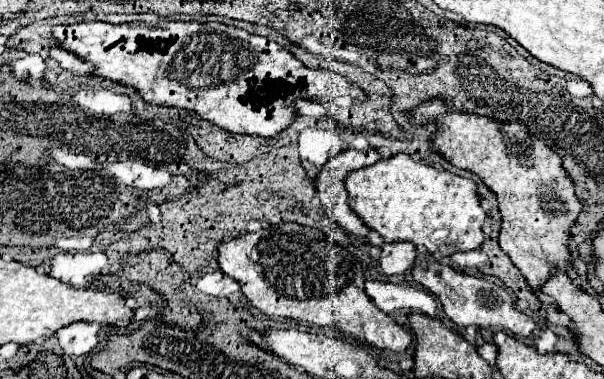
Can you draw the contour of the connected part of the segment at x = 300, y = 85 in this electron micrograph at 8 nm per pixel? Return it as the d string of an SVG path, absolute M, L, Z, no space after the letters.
M170 20L170 24L166 24L166 28L162 28L162 26L148 28L148 26L142 26L142 24L118 24L116 26L116 24L106 24L106 22L80 22L80 24L70 24L70 26L52 26L52 36L64 50L76 54L84 62L90 62L96 76L110 78L110 80L126 84L126 86L134 86L142 94L142 98L146 102L194 110L200 118L206 118L208 122L212 122L212 124L216 124L216 126L220 126L220 128L224 128L224 130L228 130L232 134L252 134L252 136L264 136L264 138L276 136L278 132L282 132L284 128L288 128L296 120L298 114L290 106L290 102L296 102L296 100L318 100L318 98L336 98L336 96L350 96L354 100L368 100L368 94L362 88L350 84L344 76L330 74L330 70L310 70L310 68L302 66L300 60L296 60L288 50L284 50L274 40L268 40L264 36L256 36L256 34L246 32L246 30L238 30L238 28L220 24L220 22L204 22L204 24L200 24L200 22L172 22Z

